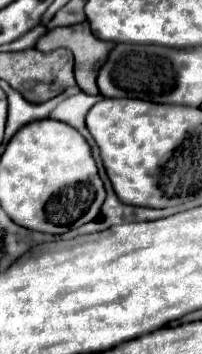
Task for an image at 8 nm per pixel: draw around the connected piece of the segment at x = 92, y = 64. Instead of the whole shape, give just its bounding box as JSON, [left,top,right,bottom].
[36,22,114,94]

